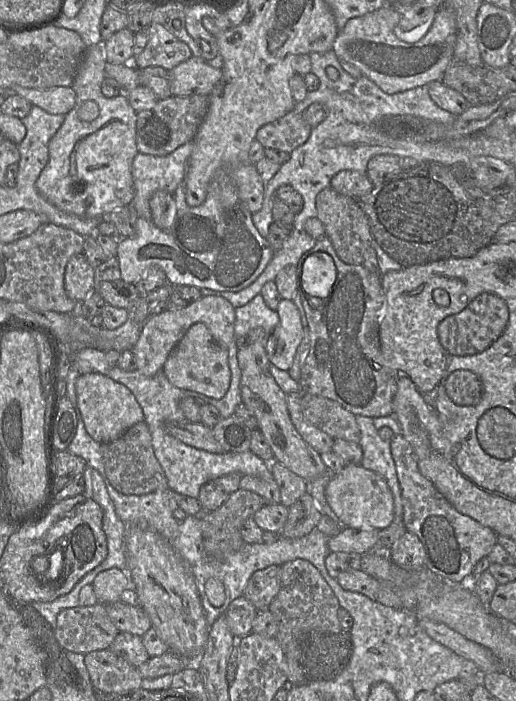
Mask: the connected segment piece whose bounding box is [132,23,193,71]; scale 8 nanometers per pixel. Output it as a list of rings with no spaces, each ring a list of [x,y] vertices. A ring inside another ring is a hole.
[[[151,23],[148,29],[148,42],[144,50],[133,56],[132,64],[136,68],[159,66],[169,71],[193,56],[188,45],[163,25]]]

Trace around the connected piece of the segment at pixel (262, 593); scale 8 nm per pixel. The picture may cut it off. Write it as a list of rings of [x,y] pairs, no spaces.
[[[272,565],[255,572],[248,581],[243,596],[257,611],[269,609],[280,590],[281,566]]]

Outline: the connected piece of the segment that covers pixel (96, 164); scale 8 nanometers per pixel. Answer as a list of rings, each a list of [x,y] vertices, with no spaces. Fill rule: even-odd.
[[[102,44],[87,47],[71,87],[76,93],[73,109],[65,115],[59,130],[48,145],[49,160],[36,181],[38,192],[58,209],[85,218],[106,218],[111,212],[130,204],[134,198],[135,188],[132,176],[132,163],[138,154],[136,143],[137,112],[131,107],[125,93],[107,98],[101,91],[106,78],[106,59]],[[88,100],[95,101],[99,107],[98,117],[90,122],[82,121],[78,111]]]

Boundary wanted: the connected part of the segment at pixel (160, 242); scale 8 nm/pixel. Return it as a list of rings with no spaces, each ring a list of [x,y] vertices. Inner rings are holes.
[[[223,166],[221,167],[215,174],[214,178],[212,179],[211,183],[208,187],[208,192],[205,201],[196,207],[190,207],[186,202],[186,188],[183,182],[176,188],[174,194],[174,199],[176,201],[177,206],[177,214],[174,221],[174,224],[170,231],[165,231],[160,228],[158,228],[150,219],[145,218],[138,218],[137,220],[137,232],[135,236],[129,237],[126,239],[122,239],[118,241],[118,248],[117,248],[117,256],[116,258],[119,261],[120,271],[121,271],[121,279],[128,283],[136,283],[147,272],[147,270],[151,266],[159,266],[166,274],[167,282],[174,287],[179,287],[182,285],[191,285],[195,286],[199,289],[202,288],[208,288],[215,291],[230,291],[230,292],[238,292],[242,289],[248,287],[251,283],[253,283],[256,278],[264,271],[265,267],[269,264],[269,262],[272,260],[275,252],[270,246],[267,239],[265,239],[263,236],[260,235],[259,231],[257,230],[256,226],[254,225],[252,221],[252,215],[247,208],[246,204],[240,199],[236,185],[232,179],[231,176],[231,169],[229,166]]]

